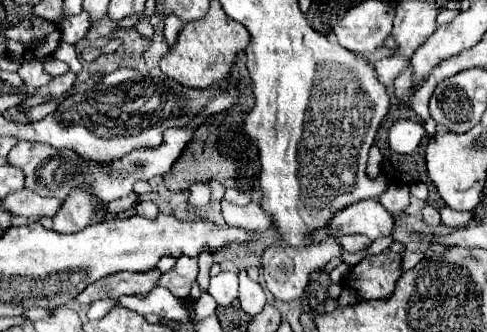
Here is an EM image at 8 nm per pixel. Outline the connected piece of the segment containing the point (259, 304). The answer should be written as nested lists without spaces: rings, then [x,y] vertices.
[[[245,271],[239,273],[239,303],[249,315],[257,315],[265,305],[265,293],[261,285],[251,281]]]

